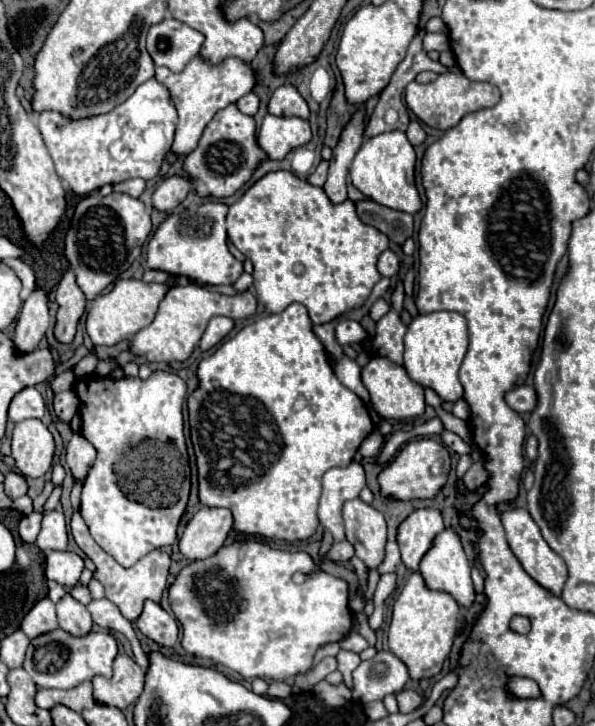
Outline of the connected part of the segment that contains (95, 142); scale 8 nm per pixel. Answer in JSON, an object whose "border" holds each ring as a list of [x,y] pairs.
{"border":[[[149,79],[139,85],[125,103],[105,115],[65,123],[61,129],[59,121],[69,119],[55,111],[45,111],[37,117],[43,141],[55,161],[57,175],[73,193],[89,195],[107,183],[115,185],[135,177],[145,181],[153,179],[171,149],[177,111],[169,99],[169,91],[155,79]]]}

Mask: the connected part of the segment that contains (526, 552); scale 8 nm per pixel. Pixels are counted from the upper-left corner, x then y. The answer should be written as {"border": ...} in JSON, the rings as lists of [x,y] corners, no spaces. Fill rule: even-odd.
{"border":[[[511,507],[511,509],[501,513],[501,521],[503,521],[505,533],[507,533],[507,543],[509,543],[511,551],[513,551],[513,555],[519,559],[521,567],[527,571],[527,575],[533,581],[537,581],[541,587],[545,587],[549,593],[559,597],[561,591],[563,591],[563,585],[567,581],[567,565],[557,553],[553,553],[549,549],[549,545],[545,543],[545,539],[539,533],[539,527],[531,519],[529,511],[527,509],[519,509],[519,507]]]}

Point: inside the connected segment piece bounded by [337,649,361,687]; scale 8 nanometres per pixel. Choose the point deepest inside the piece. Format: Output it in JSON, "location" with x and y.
{"location":[348,660]}

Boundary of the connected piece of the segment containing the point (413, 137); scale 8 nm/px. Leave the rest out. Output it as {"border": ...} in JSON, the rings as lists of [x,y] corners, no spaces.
{"border":[[[411,121],[409,123],[405,135],[407,135],[407,139],[409,139],[411,145],[421,145],[425,141],[425,131],[421,129],[421,125],[417,121]]]}

